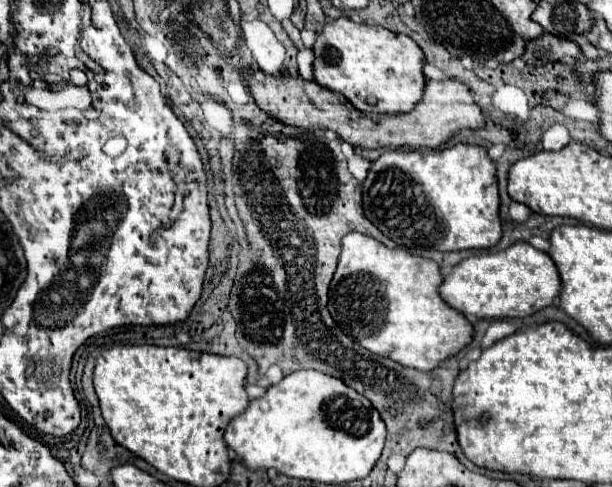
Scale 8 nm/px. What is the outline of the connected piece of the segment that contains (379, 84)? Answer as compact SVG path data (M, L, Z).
M340 17L324 25L312 51L316 55L314 81L330 91L342 93L358 111L398 115L408 113L422 99L426 87L422 73L424 53L408 35Z

